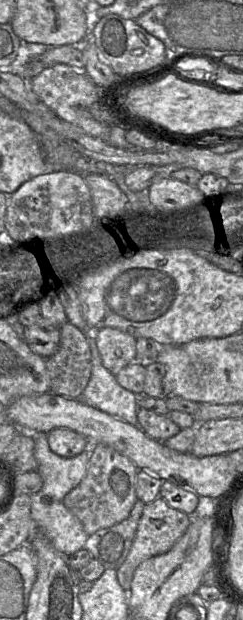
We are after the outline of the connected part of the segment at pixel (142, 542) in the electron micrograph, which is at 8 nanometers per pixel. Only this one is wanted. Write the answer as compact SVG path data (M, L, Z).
M158 497L146 504L139 520L135 539L123 564L116 570L121 587L128 592L136 568L145 560L167 553L185 534L191 523L191 516L172 508L167 501Z

